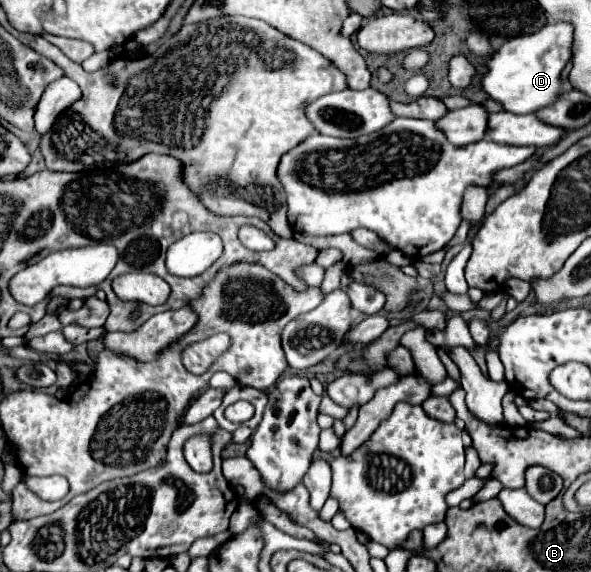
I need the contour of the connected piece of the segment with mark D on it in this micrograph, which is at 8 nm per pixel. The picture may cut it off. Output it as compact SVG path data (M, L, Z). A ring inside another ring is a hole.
M550 22L542 30L526 36L518 36L502 44L502 48L488 60L488 72L482 78L484 92L502 102L508 112L530 114L544 106L554 104L570 82L562 78L572 54L572 26Z

